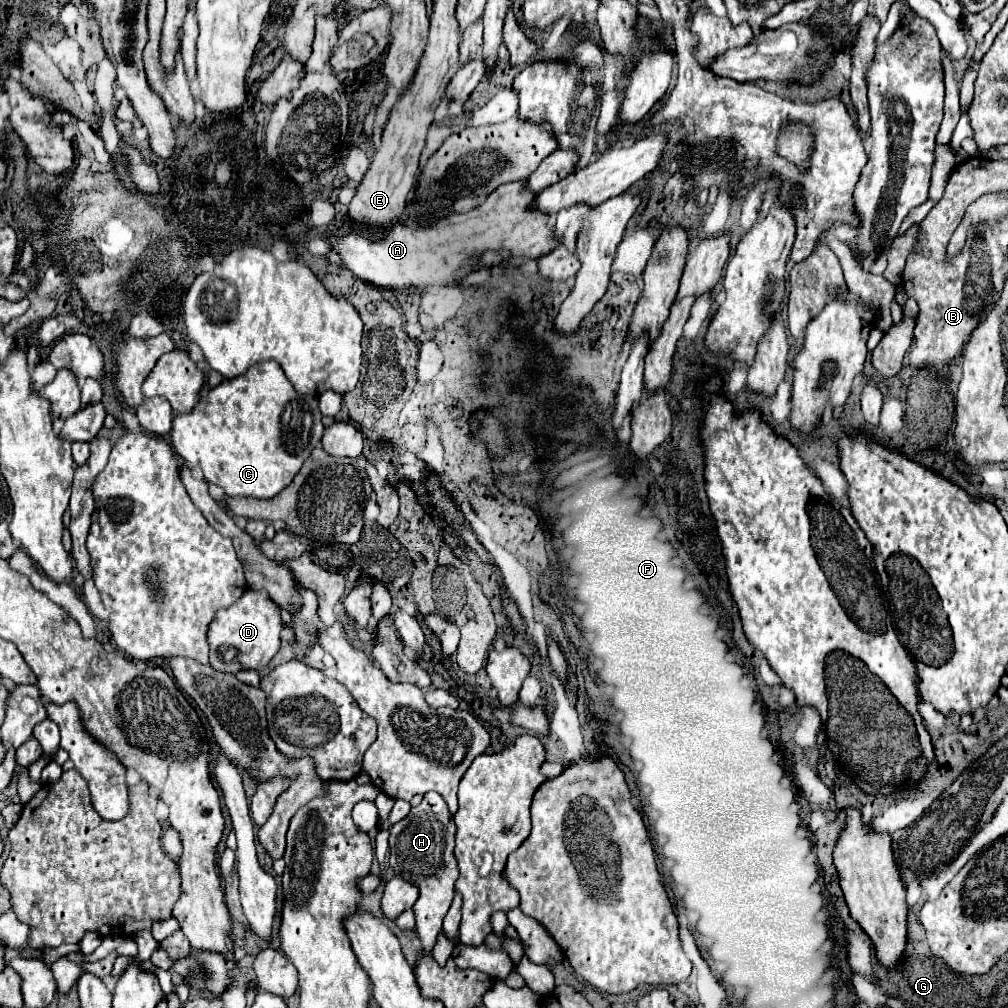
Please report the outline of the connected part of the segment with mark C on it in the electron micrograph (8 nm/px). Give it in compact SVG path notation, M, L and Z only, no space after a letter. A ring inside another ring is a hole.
M258 362L246 374L224 380L208 394L200 396L200 402L190 414L176 414L172 420L172 446L184 458L184 464L198 466L204 480L220 486L228 496L252 496L252 498L272 498L298 474L306 456L310 456L314 444L322 438L322 414L318 410L316 396L298 394L288 378L284 376L278 362Z

